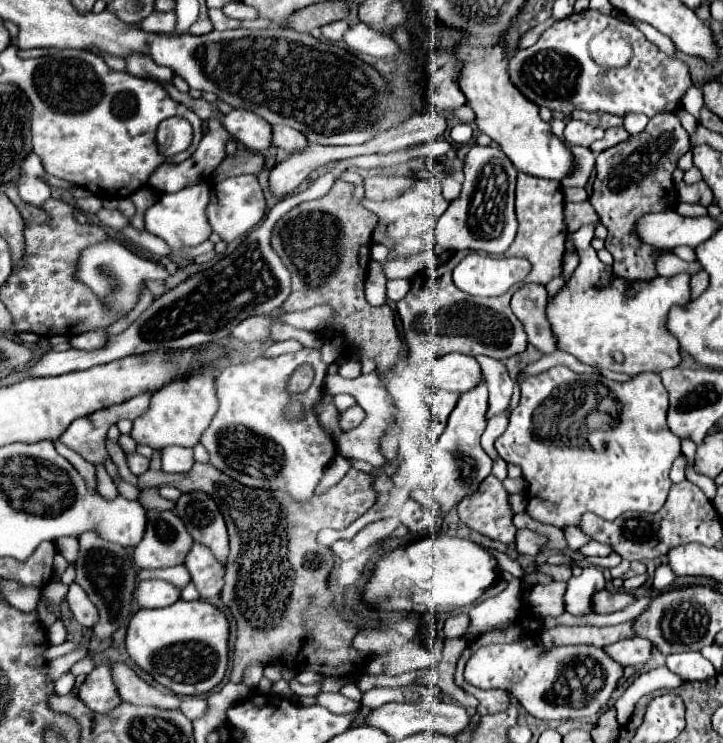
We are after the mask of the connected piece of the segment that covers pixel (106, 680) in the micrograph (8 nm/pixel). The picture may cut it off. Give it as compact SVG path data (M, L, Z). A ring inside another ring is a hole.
M96 665L86 675L86 681L80 685L78 699L94 713L110 713L116 705L120 705L108 665Z

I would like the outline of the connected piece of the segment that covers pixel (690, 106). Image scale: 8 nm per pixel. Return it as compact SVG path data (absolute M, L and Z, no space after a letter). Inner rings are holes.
M694 85L686 91L684 95L684 109L696 119L696 123L700 123L700 111L704 107L704 101L702 101L702 95L698 95L700 89L696 89Z

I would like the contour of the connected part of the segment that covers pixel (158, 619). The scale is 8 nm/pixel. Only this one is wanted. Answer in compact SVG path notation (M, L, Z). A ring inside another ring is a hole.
M178 599L170 607L140 609L132 615L126 633L126 651L152 679L176 695L212 691L228 667L228 619L206 601Z

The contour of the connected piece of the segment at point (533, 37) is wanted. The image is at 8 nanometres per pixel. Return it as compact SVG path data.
M550 17L550 19L546 19L544 23L540 23L540 25L536 25L534 29L530 29L528 33L524 33L522 37L520 37L520 43L518 43L518 49L528 49L528 47L532 47L536 41L538 41L538 37L540 37L540 33L544 31L544 29L548 29L552 23L554 23L556 19L554 17Z

